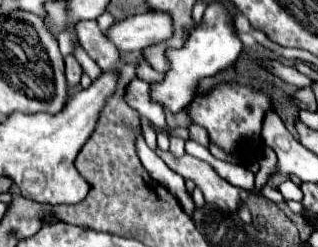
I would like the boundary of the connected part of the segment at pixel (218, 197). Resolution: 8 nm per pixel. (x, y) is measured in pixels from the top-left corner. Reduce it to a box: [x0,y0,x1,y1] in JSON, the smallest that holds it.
[156,149,240,211]

